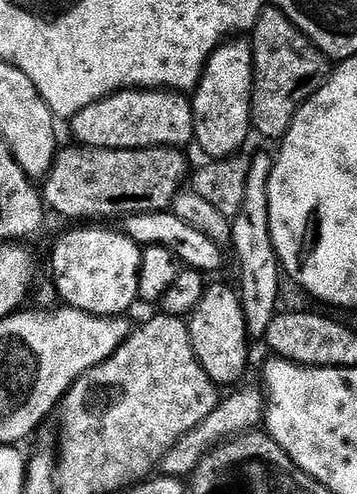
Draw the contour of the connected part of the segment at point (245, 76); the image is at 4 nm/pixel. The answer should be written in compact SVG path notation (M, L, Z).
M232 37L220 45L203 66L203 76L193 92L191 108L195 118L194 142L199 143L208 160L238 156L252 134L251 94L255 84L255 54L250 42Z

